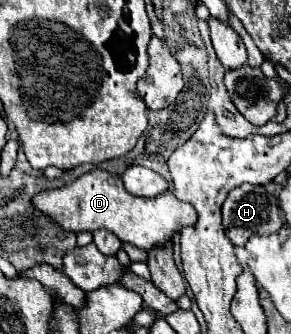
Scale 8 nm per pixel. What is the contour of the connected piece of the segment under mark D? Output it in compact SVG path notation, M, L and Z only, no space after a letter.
M93 169L65 187L39 193L37 197L33 197L33 203L41 213L55 219L65 231L93 233L97 229L107 229L115 233L123 243L131 243L139 249L151 251L151 247L165 247L179 233L179 229L195 225L197 213L193 205L179 201L173 195L173 189L169 189L153 199L141 199L127 193L121 177L101 169Z

